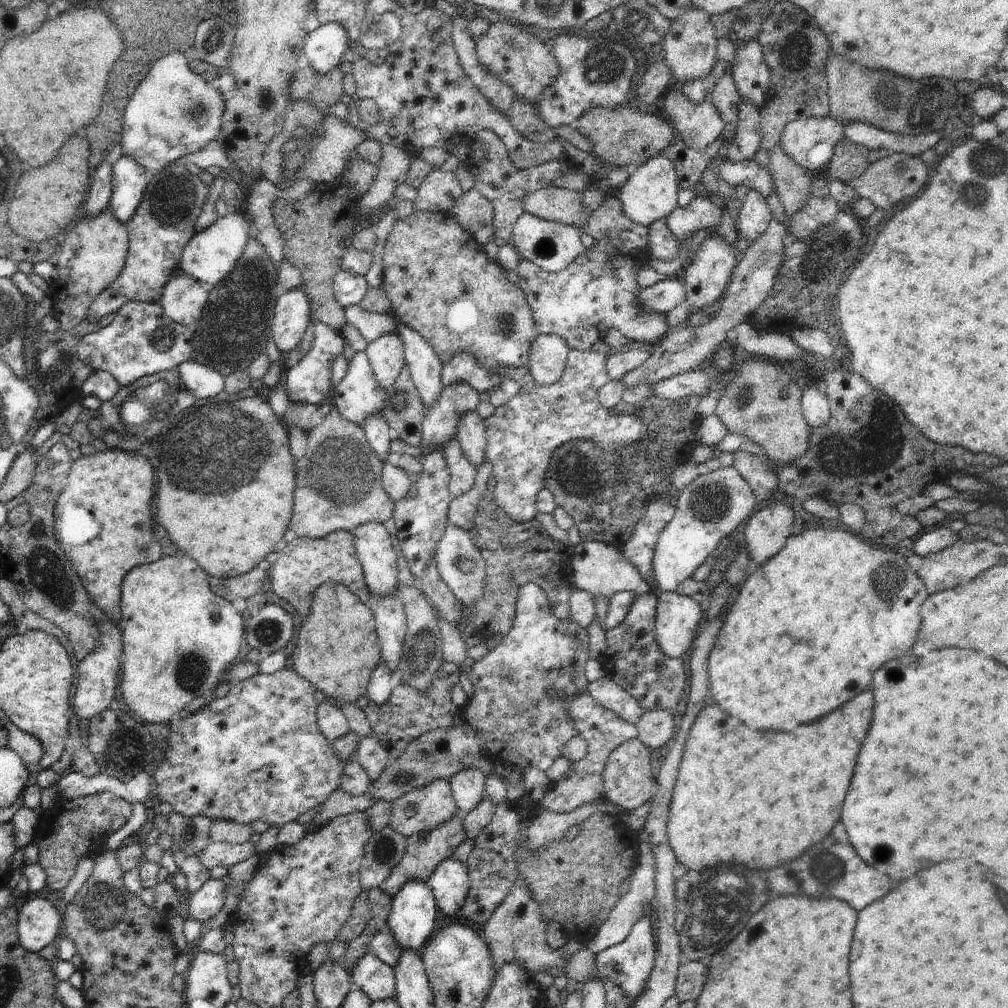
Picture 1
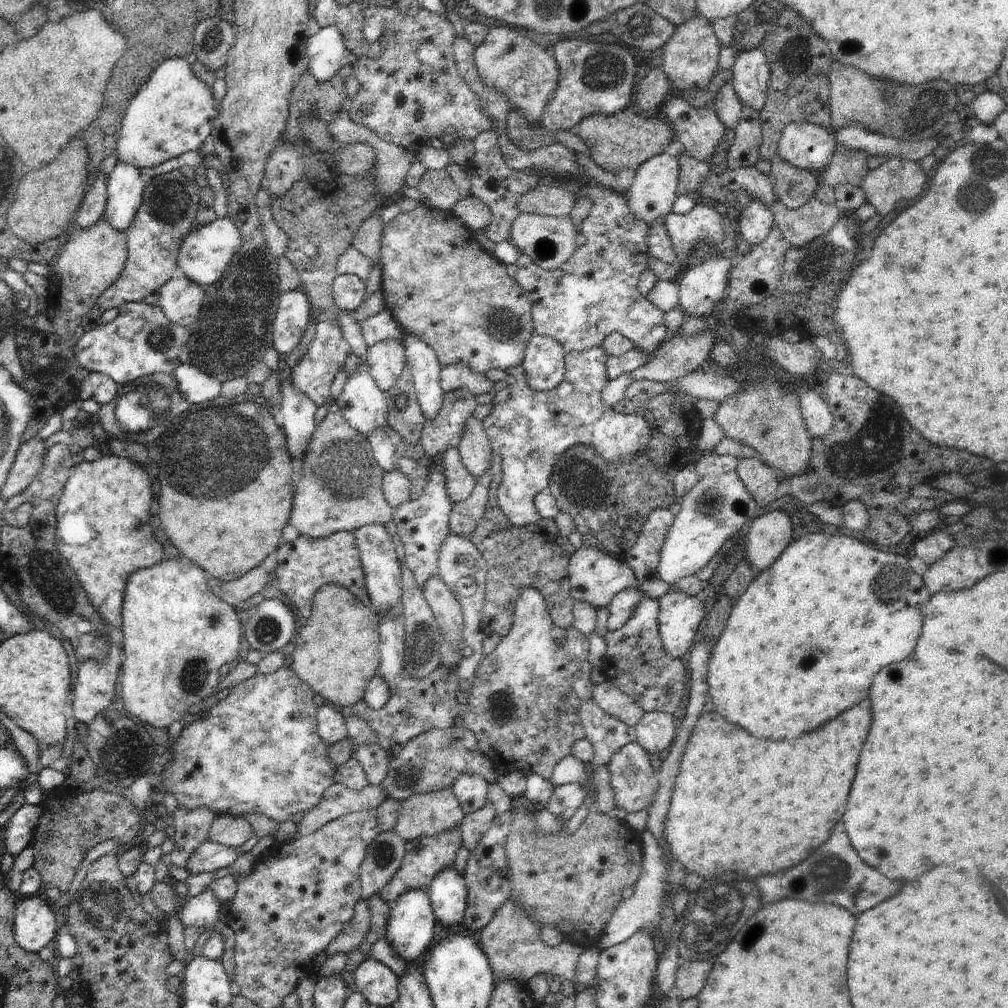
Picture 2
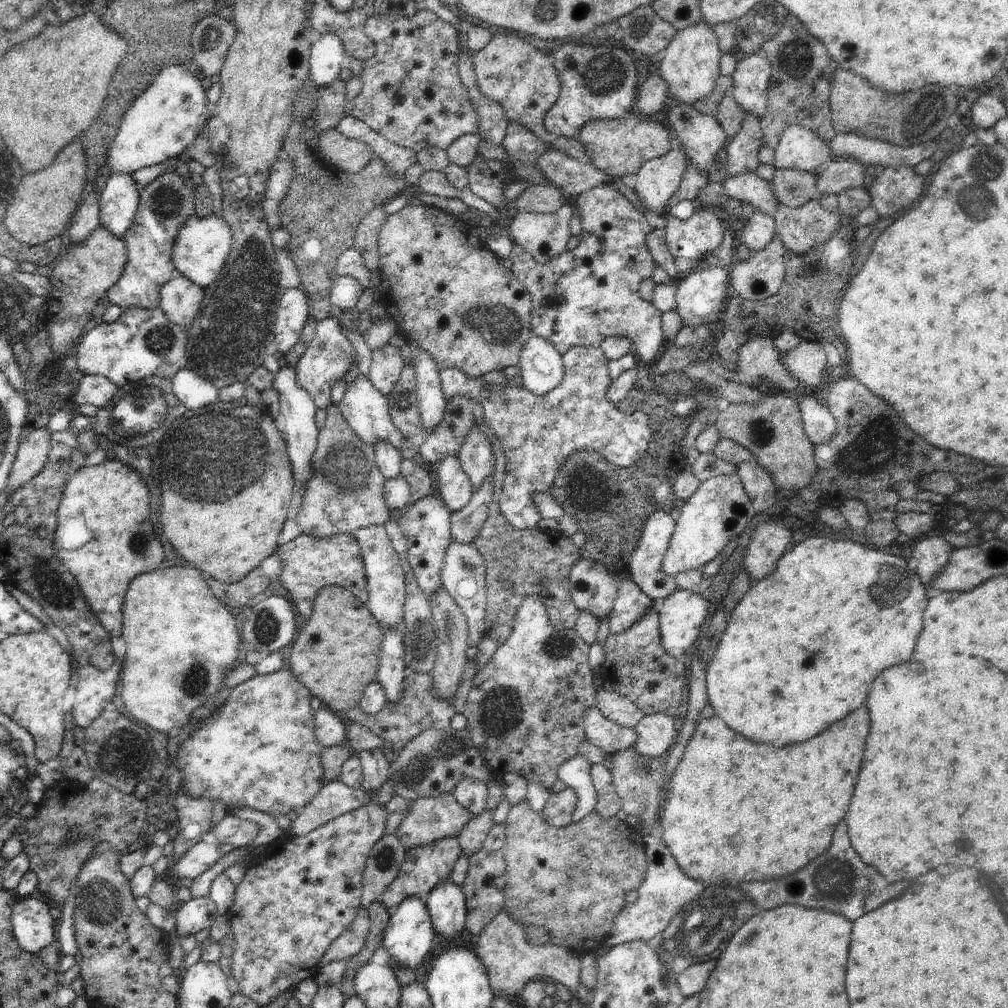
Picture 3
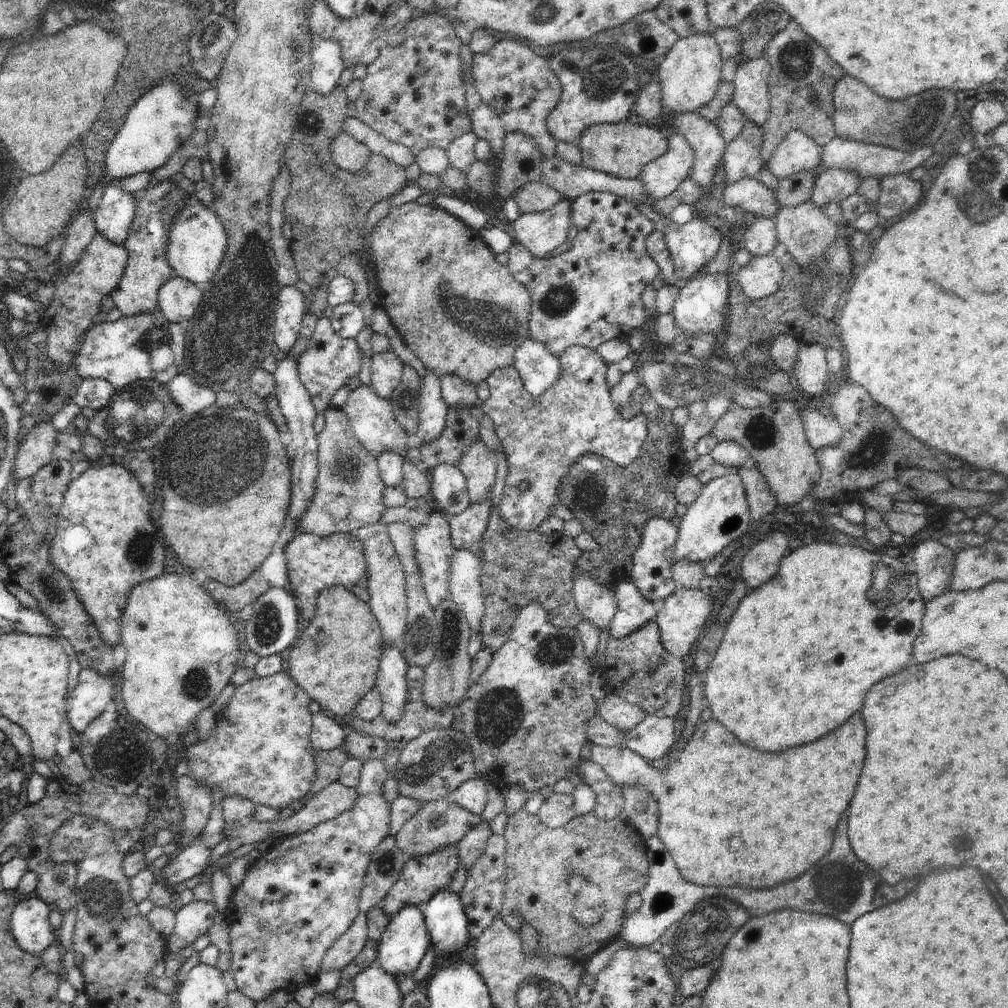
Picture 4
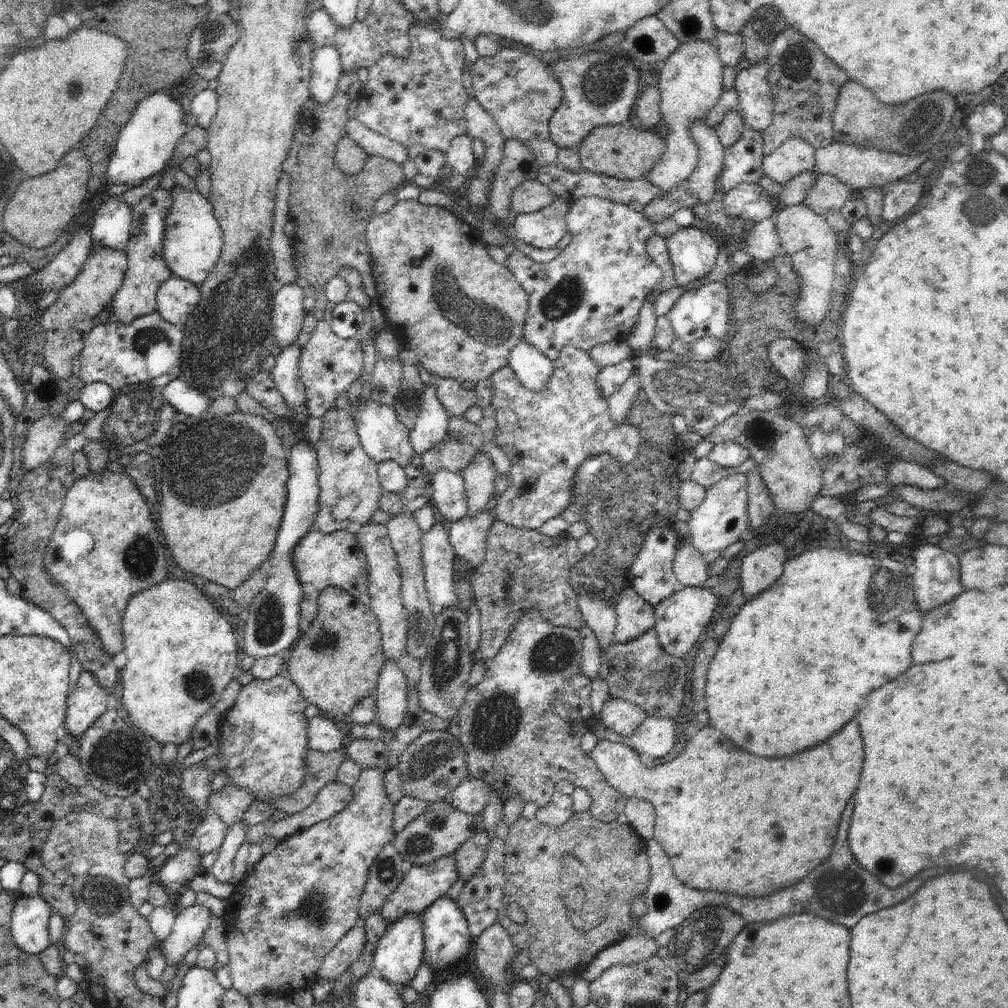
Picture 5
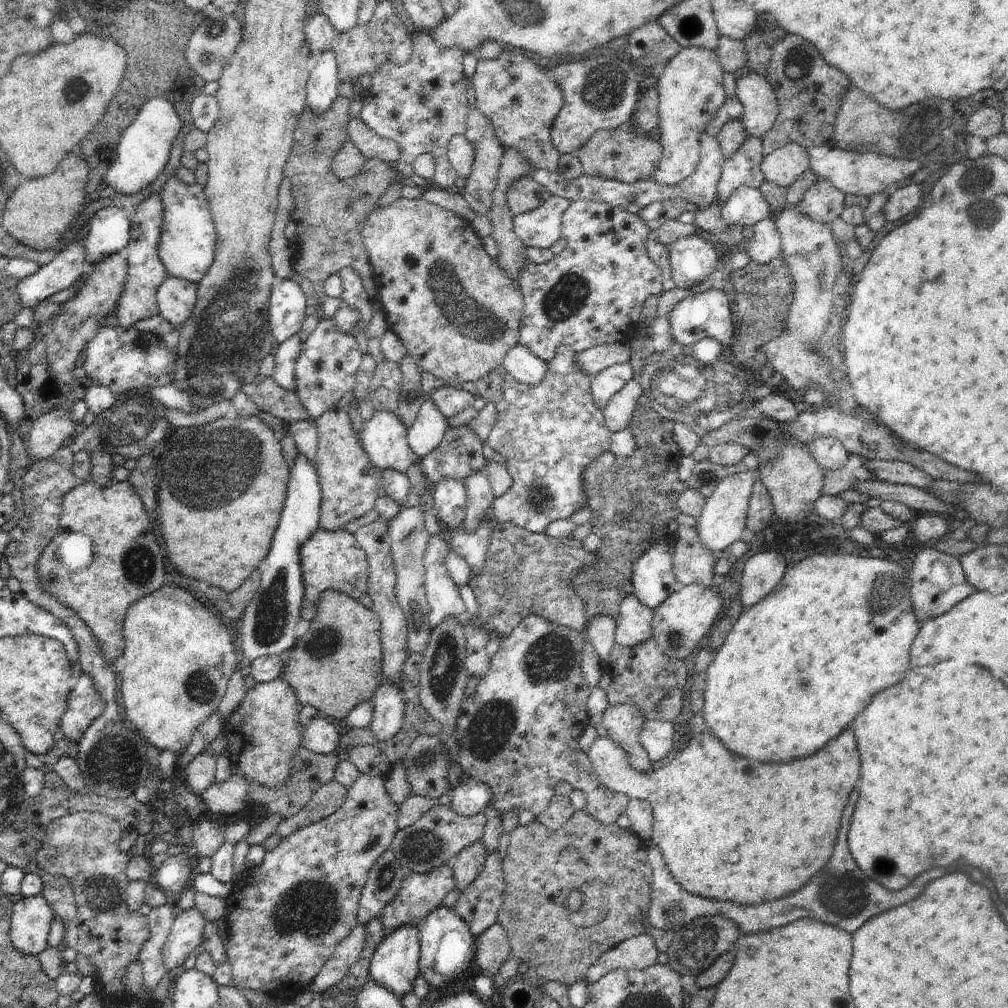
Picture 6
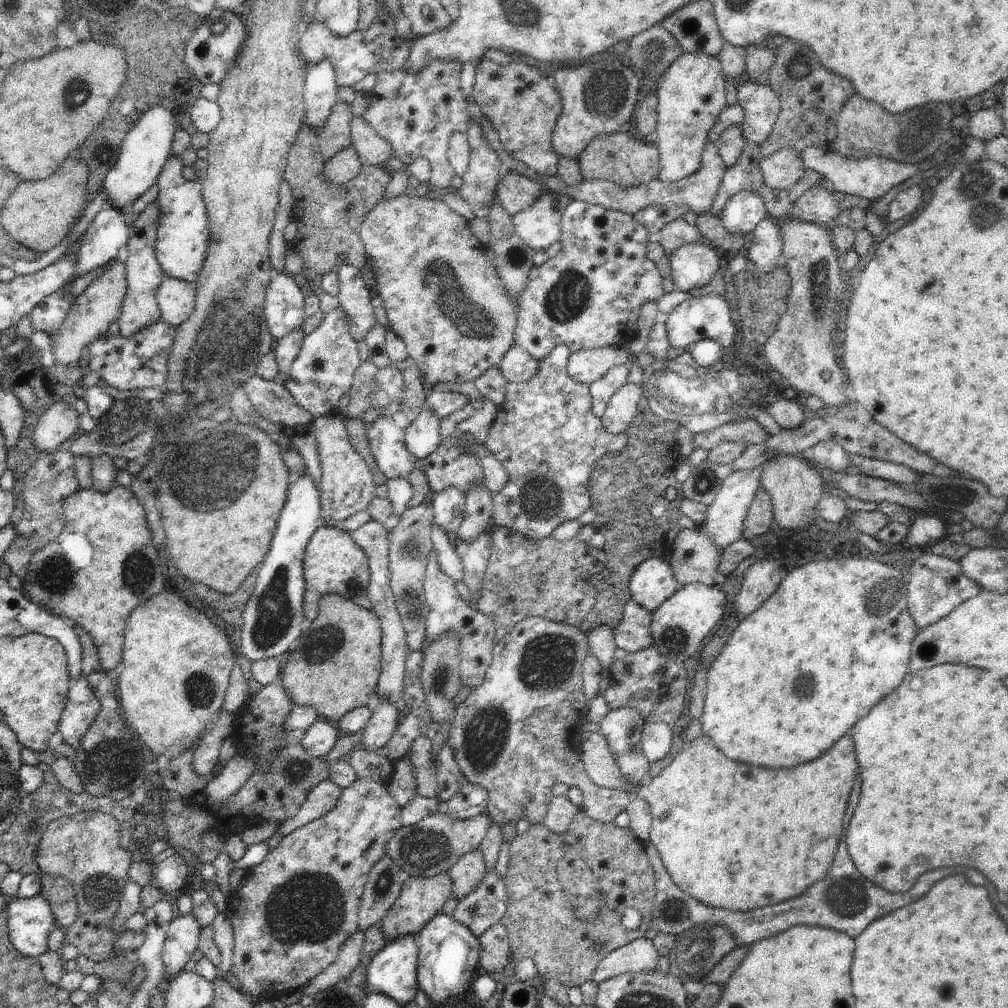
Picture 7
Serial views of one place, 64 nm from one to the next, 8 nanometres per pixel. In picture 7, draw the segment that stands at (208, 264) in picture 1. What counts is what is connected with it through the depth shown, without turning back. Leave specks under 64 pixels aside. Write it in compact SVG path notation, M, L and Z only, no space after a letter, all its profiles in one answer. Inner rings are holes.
M170 155L156 180L158 195L156 204L160 210L157 238L155 244L156 258L165 277L195 281L206 262L206 250L210 240L208 214L202 200L202 185L199 181L189 181L182 176L180 156Z

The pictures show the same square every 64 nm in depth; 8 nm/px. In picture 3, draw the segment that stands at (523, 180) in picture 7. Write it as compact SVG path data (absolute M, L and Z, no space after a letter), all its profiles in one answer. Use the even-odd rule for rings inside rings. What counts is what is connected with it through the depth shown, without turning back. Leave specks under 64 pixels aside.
M538 184L538 185L530 185L518 198L515 200L516 208L518 208L519 212L525 213L550 213L556 212L562 204L566 204L566 202L571 202L573 200L568 200L564 194L562 194L561 190L558 190L555 186L550 184Z

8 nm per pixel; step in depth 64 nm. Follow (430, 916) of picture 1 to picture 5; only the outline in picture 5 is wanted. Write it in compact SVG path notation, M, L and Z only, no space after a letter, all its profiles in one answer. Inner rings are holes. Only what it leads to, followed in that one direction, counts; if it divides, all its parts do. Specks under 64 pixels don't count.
M404 914L398 922L394 922L390 930L386 931L374 950L372 972L378 974L378 978L393 984L398 990L403 989L404 986L410 986L410 982L422 963L425 944L421 920L422 917L416 914Z

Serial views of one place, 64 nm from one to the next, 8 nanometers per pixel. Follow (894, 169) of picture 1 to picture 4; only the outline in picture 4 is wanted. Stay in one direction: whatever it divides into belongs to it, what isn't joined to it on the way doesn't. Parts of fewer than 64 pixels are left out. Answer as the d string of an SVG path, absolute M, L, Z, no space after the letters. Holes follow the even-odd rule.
M910 173L886 176L879 181L878 222L905 216L916 207L922 196L922 182L912 180Z

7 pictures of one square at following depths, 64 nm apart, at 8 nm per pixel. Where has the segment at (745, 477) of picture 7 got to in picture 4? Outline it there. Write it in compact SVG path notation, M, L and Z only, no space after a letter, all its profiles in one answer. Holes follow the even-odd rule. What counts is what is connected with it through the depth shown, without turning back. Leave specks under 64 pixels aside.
M740 474L724 475L708 482L702 488L700 496L690 504L682 522L677 528L678 540L674 544L672 563L688 558L690 562L702 562L708 556L716 556L734 540L740 539L752 527L750 507Z

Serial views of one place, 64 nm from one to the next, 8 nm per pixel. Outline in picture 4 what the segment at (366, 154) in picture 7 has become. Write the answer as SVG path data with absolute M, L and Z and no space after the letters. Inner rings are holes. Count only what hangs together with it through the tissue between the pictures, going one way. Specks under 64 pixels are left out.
M348 117L342 123L341 130L354 140L365 144L372 154L382 155L404 169L415 162L415 156L410 148L388 140L386 136L376 132L356 117Z

